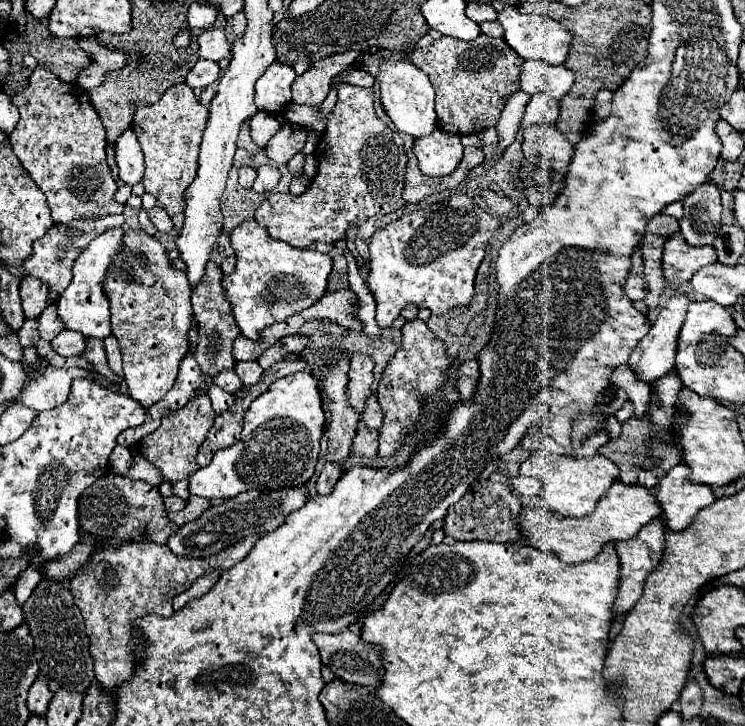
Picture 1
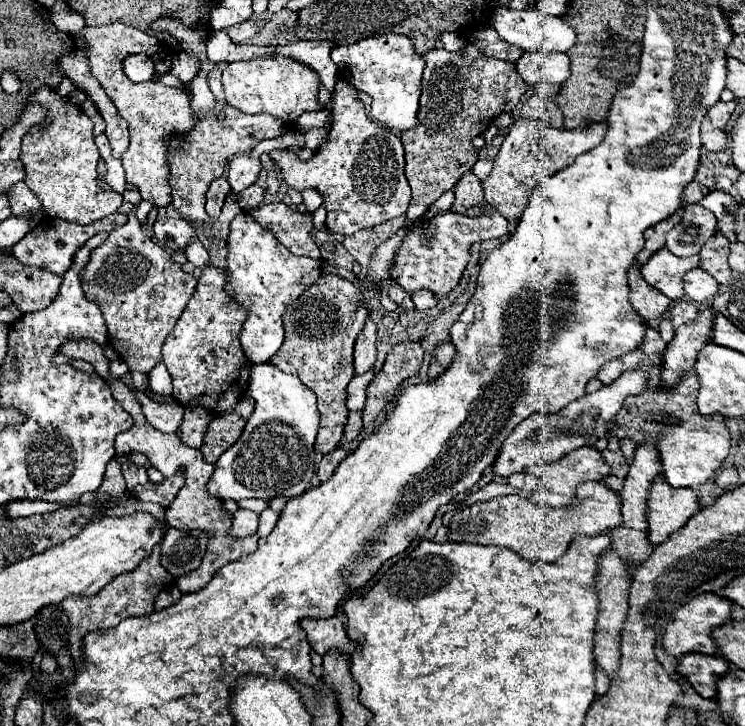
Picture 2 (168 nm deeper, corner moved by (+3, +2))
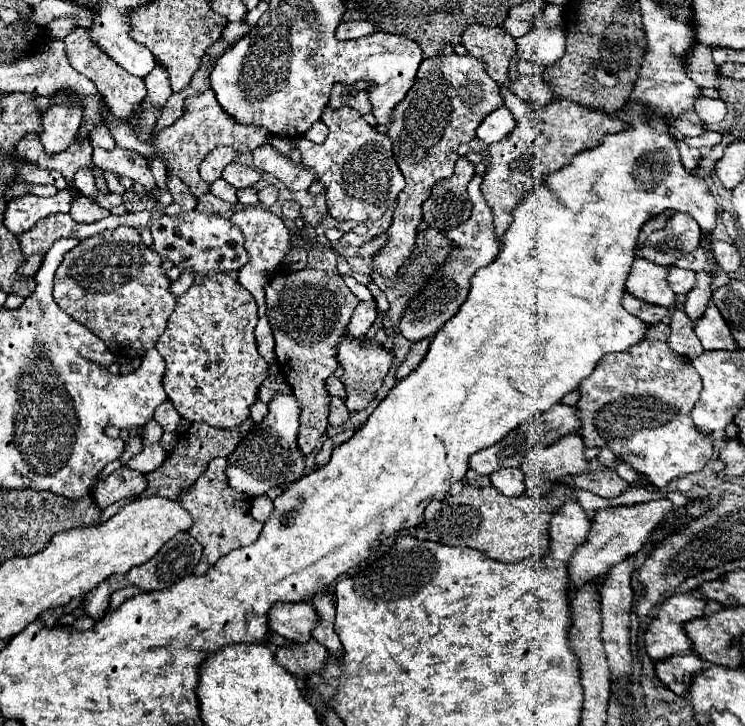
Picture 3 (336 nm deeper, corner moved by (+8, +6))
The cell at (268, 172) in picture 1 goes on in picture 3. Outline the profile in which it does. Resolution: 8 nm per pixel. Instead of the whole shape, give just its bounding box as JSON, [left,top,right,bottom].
[237,187,257,205]

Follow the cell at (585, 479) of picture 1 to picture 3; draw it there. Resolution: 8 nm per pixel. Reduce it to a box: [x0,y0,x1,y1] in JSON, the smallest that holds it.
[521,435,589,489]

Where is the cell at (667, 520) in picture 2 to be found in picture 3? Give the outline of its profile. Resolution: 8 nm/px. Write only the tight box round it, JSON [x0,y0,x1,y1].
[569,499,673,587]

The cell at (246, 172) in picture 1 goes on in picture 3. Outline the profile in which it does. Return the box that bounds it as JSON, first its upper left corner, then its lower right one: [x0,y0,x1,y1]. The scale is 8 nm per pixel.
[223,163,261,189]

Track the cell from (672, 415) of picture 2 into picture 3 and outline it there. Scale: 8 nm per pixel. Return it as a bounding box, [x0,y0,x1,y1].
[577,327,713,489]

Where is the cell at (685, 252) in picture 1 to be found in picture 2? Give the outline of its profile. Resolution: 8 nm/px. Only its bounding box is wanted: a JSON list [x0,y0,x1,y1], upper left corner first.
[640,247,698,301]

